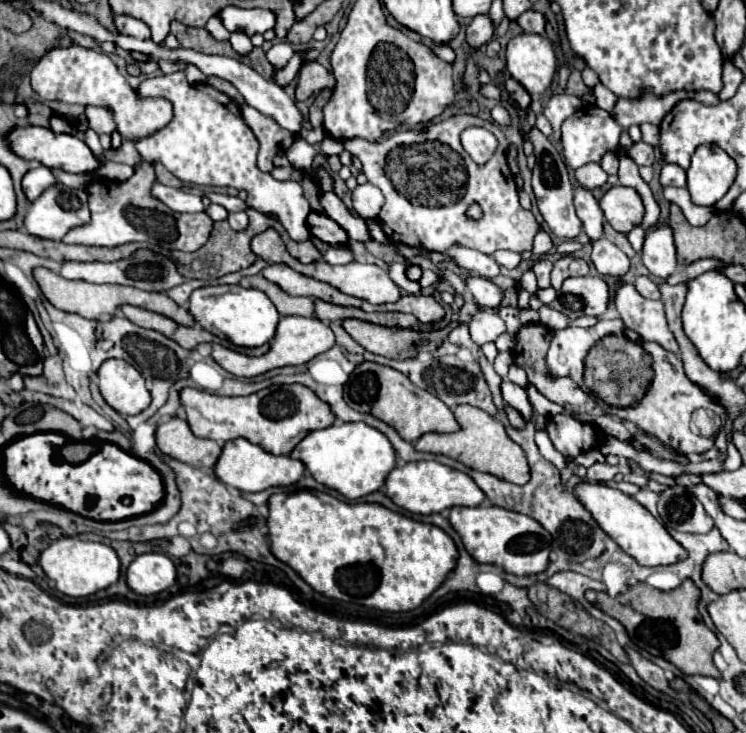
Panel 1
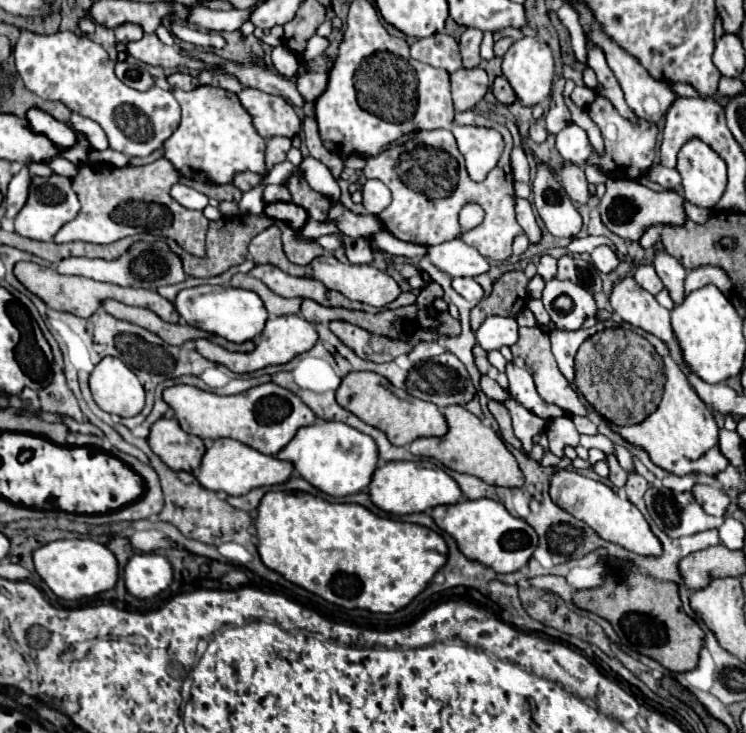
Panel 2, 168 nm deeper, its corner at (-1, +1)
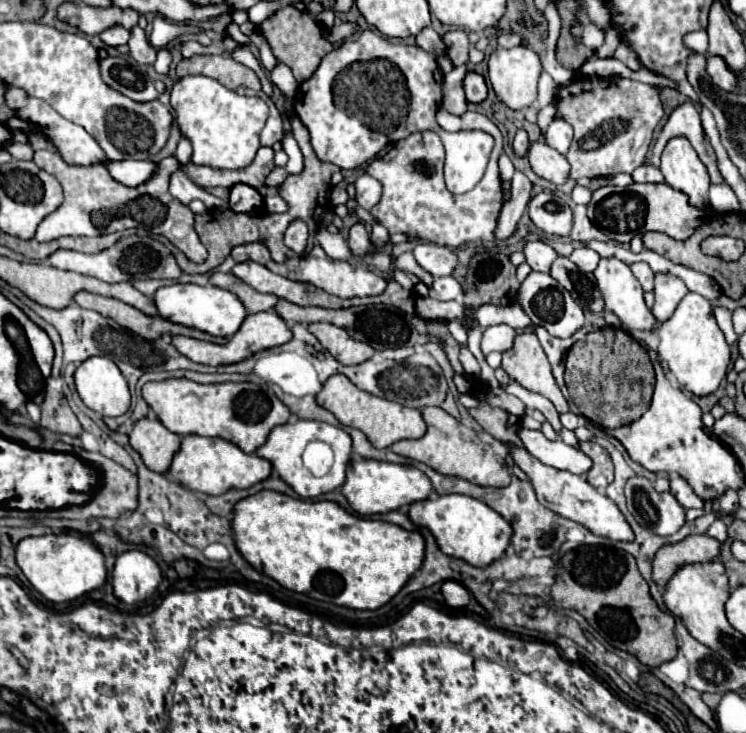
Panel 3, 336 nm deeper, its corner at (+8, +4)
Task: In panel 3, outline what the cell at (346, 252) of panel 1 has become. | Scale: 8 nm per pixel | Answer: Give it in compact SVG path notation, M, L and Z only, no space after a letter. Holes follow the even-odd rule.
M357 223L357 225L353 225L353 227L349 229L347 245L349 245L351 253L357 255L357 257L359 257L359 255L365 255L365 253L369 253L369 251L373 249L373 241L371 241L367 229L365 229L361 223Z

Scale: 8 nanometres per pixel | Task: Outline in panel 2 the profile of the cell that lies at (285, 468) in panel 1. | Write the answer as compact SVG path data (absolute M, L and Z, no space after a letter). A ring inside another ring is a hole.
M218 438L218 440L212 440L210 446L206 448L206 454L202 456L196 478L198 478L200 486L204 486L208 490L226 492L228 496L242 496L258 486L274 486L274 484L286 482L290 478L292 470L294 470L294 466L286 460L278 460L276 456L260 454L258 450L246 446L238 440L232 440L232 438Z

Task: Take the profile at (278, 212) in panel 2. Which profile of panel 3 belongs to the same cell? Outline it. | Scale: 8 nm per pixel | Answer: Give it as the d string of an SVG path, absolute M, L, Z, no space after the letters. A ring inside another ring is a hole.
M239 183L231 189L229 207L233 211L239 211L239 213L259 215L259 213L263 213L263 197L257 193L257 189Z

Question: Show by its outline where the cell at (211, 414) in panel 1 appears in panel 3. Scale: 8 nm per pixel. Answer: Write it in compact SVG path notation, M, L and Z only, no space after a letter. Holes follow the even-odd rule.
M165 379L159 383L145 383L143 397L147 405L157 413L159 421L177 435L205 435L205 437L221 437L235 443L245 453L255 453L269 437L275 425L285 425L291 417L289 407L267 387L255 383L219 383L219 385L199 385L189 379Z

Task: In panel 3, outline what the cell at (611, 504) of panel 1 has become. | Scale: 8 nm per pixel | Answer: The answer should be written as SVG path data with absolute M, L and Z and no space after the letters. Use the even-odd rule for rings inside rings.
M509 445L509 451L511 451L515 463L531 479L531 483L535 487L535 493L537 493L537 499L539 499L541 505L545 505L547 509L551 509L553 513L557 513L561 517L567 517L567 519L583 525L591 533L607 537L611 541L633 541L635 539L635 535L633 535L625 515L619 511L619 507L607 495L601 495L595 487L591 487L585 477L569 473L569 471L555 469L555 467L549 467L549 465L543 465L539 459L529 455L527 449L523 449L523 447Z

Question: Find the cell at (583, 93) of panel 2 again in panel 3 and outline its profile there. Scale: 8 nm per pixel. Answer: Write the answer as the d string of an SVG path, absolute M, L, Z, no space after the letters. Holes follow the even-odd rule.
M553 103L553 105L547 105L547 107L543 107L543 109L539 111L537 125L541 127L541 131L545 131L545 127L555 119L555 115L557 115L557 107L555 107L555 103Z

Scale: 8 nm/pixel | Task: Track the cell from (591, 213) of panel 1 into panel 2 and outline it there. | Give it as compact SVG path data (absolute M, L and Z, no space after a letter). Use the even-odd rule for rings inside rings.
M564 162L562 170L560 170L560 178L562 178L562 186L566 190L566 194L576 200L576 202L588 202L590 194L588 194L588 182L584 176L584 168L582 166L574 166L572 162Z

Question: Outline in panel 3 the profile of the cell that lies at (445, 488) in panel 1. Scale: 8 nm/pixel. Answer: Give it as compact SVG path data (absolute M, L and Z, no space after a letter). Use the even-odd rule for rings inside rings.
M353 459L347 467L347 481L343 485L343 495L351 503L351 507L361 515L381 515L401 507L409 507L415 501L425 501L433 493L431 479L407 465L375 461L375 459Z

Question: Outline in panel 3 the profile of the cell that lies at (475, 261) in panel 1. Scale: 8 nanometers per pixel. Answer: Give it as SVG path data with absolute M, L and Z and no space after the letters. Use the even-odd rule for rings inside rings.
M421 241L415 243L413 255L415 255L417 263L425 271L429 271L433 277L451 275L459 265L459 257L453 249L441 247L441 245L435 245L435 243L421 243Z

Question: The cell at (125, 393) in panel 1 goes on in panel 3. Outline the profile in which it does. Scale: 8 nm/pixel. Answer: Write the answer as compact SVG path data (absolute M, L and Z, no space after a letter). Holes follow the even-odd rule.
M89 357L83 361L75 371L75 387L83 403L105 417L117 417L129 409L129 385L111 359Z

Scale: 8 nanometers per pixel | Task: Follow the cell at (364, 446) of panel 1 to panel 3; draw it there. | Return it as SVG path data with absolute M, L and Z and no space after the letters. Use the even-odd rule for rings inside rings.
M292 414L289 418L289 423L275 427L275 429L269 433L269 439L265 441L265 445L261 445L255 453L257 453L259 457L267 459L267 461L273 465L273 469L281 475L281 479L295 489L295 493L299 493L301 497L317 497L317 495L329 493L329 491L333 491L333 489L337 489L337 487L341 487L341 485L345 483L345 469L347 469L347 465L349 465L349 461L351 461L353 441L351 441L351 437L349 437L343 429L339 429L339 427L333 427L333 425L329 425L329 423L323 423L323 421L299 419L296 415ZM315 439L319 439L319 441L331 445L331 449L333 449L333 453L335 453L333 467L331 467L331 471L329 471L327 475L323 475L323 477L313 477L313 475L305 469L305 465L303 465L303 461L301 461L301 455L303 455L307 443L309 443L309 441L315 441Z

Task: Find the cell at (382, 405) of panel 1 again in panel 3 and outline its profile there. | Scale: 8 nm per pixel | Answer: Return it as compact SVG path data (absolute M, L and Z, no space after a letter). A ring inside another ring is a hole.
M333 375L325 381L321 393L317 395L317 403L325 409L329 409L343 425L357 427L367 435L367 439L377 447L385 449L401 439L419 439L427 431L427 423L419 409L407 407L407 411L399 411L399 403L393 403L389 399L381 399L371 395L369 391L359 389L353 385L345 375Z

